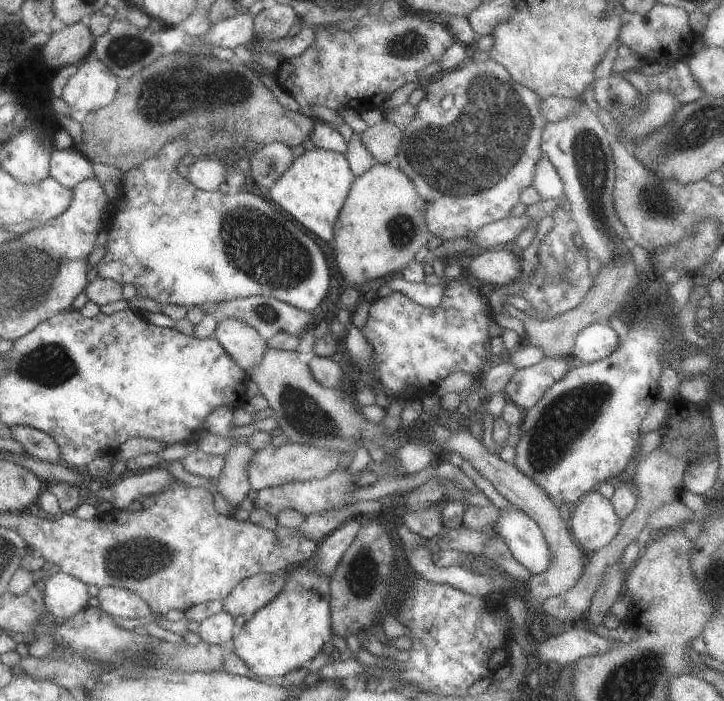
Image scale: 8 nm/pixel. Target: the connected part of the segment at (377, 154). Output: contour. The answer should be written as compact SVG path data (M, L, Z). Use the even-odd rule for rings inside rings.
M383 119L364 130L361 133L361 141L364 143L366 150L372 155L374 163L388 164L400 148L402 133L402 127L393 125Z

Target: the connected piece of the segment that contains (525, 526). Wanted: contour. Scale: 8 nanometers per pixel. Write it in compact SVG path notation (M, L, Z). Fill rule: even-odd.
M518 507L499 509L494 531L504 539L512 556L533 575L548 568L549 544L531 516Z

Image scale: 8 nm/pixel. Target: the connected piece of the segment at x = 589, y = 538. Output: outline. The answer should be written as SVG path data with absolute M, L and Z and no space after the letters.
M592 490L572 505L568 527L573 540L592 555L617 536L621 524L611 499Z

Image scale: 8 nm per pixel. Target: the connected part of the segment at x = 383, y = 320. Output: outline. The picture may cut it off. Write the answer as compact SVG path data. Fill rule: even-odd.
M465 275L460 279L446 281L440 306L425 307L416 304L401 292L394 292L386 297L378 297L371 302L368 319L362 326L362 334L373 348L374 372L382 388L394 398L407 398L405 389L408 386L417 388L423 393L434 394L440 381L453 372L468 372L479 377L493 362L492 354L486 350L486 342L491 340L488 330L494 322L495 311L489 299L480 294L482 282L472 276Z

